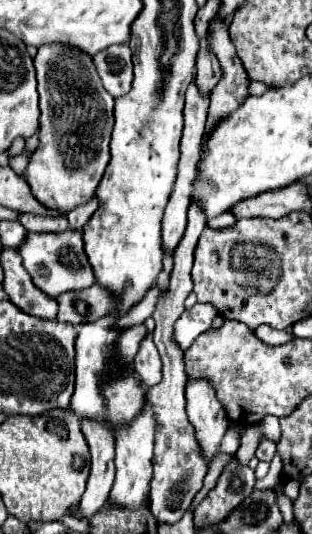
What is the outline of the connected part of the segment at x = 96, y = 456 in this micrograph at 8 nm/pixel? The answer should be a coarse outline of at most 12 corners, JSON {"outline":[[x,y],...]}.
{"outline":[[81,418],[91,474],[75,518],[95,514],[115,480],[115,436],[107,422]]}

